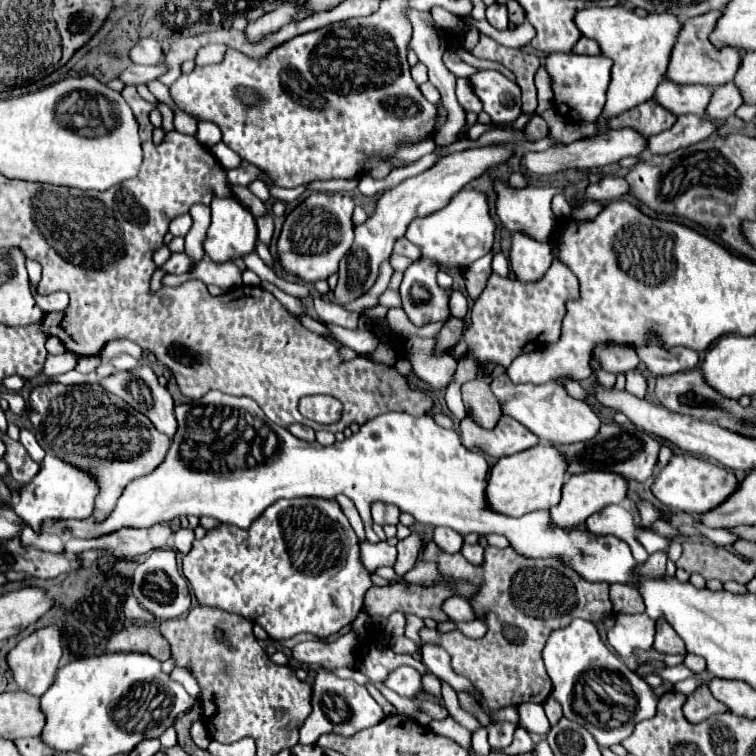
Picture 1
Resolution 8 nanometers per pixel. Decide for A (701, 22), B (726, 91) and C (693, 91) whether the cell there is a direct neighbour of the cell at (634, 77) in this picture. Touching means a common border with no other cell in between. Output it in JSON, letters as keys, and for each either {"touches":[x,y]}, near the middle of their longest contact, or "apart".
{"A":{"touches":[672,49]},"B":"apart","C":{"touches":[658,86]}}

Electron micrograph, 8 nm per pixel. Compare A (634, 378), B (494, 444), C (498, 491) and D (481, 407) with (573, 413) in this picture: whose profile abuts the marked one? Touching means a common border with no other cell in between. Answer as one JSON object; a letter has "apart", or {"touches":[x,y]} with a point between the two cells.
{"A":"apart","B":{"touches":[523,425]},"C":{"touches":[549,442]},"D":{"touches":[496,398]}}

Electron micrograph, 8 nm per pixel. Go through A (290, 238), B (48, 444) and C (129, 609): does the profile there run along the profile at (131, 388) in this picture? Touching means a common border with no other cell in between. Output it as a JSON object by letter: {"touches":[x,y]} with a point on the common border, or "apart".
{"A":"apart","B":{"touches":[135,409]},"C":"apart"}

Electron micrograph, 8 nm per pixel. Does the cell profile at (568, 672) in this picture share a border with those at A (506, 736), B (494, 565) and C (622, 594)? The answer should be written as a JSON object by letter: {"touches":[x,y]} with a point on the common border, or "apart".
{"A":"apart","B":{"touches":[545,645]},"C":"apart"}

